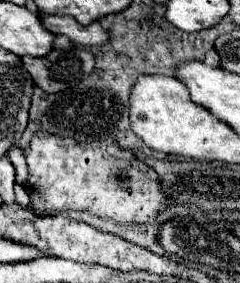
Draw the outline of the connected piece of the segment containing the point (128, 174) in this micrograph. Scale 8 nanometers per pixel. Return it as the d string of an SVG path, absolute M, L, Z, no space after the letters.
M39 131L29 143L27 167L29 177L23 187L31 197L29 207L39 215L53 215L63 209L79 209L97 217L113 219L117 223L147 223L159 213L159 209L167 205L167 199L163 193L159 193L155 171L137 161L133 153L107 141L77 143L69 137L57 137Z

